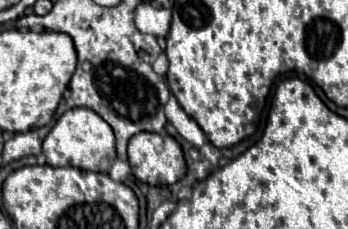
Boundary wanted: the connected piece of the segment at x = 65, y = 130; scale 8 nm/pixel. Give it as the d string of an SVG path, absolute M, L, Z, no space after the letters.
M70 108L58 118L54 128L44 138L42 154L46 156L46 164L50 164L50 166L74 166L80 170L108 172L116 158L114 132L90 108Z

